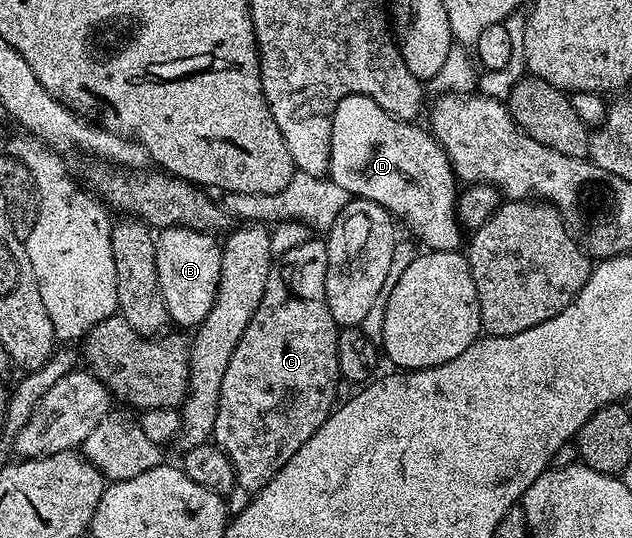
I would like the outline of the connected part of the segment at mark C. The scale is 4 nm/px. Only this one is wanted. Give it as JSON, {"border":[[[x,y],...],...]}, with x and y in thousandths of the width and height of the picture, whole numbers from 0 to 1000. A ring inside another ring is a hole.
{"border":[[[494,441],[481,455],[468,455],[468,463],[459,463],[456,470],[435,480],[424,507],[424,530],[418,530],[418,552],[411,559],[411,574],[405,574],[399,597],[392,597],[392,612],[386,612],[386,626],[380,626],[380,641],[373,641],[373,656],[367,656],[367,671],[361,671],[354,710],[348,716],[348,753],[342,760],[335,816],[343,831],[364,851],[370,866],[370,905],[361,922],[362,948],[370,954],[384,950],[402,920],[411,916],[411,909],[418,909],[418,901],[424,901],[424,894],[430,894],[437,879],[446,877],[449,864],[456,864],[456,857],[475,835],[475,827],[481,827],[481,820],[487,820],[487,812],[494,812],[494,805],[500,805],[500,797],[513,790],[513,783],[532,755],[528,740],[535,734],[535,712],[538,714],[532,641],[538,610],[513,561],[513,513],[522,502],[522,461],[511,446],[508,452],[503,444],[508,442]]]}

